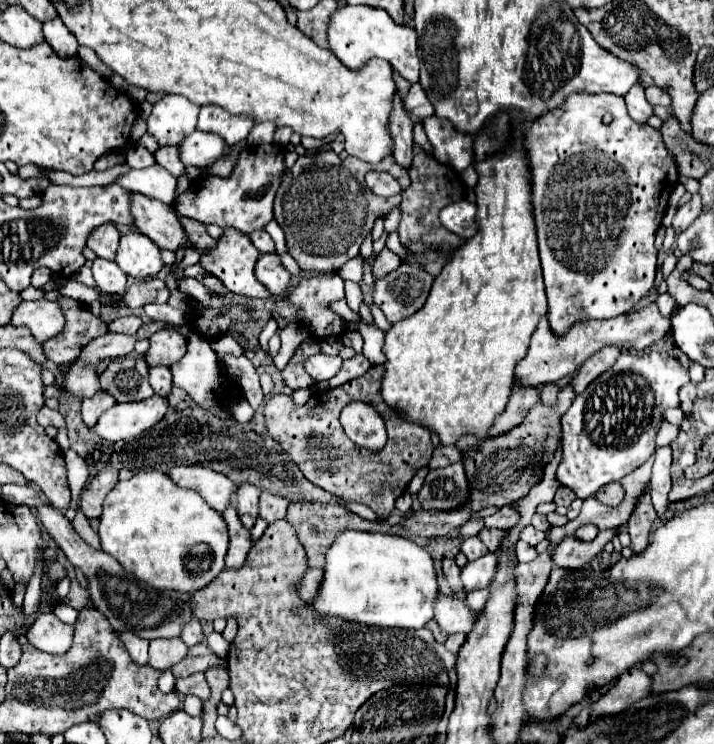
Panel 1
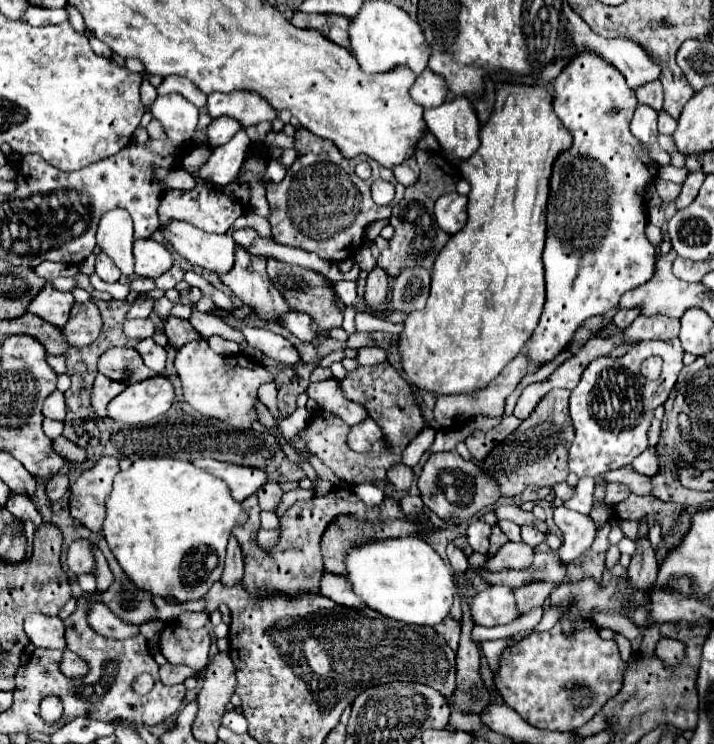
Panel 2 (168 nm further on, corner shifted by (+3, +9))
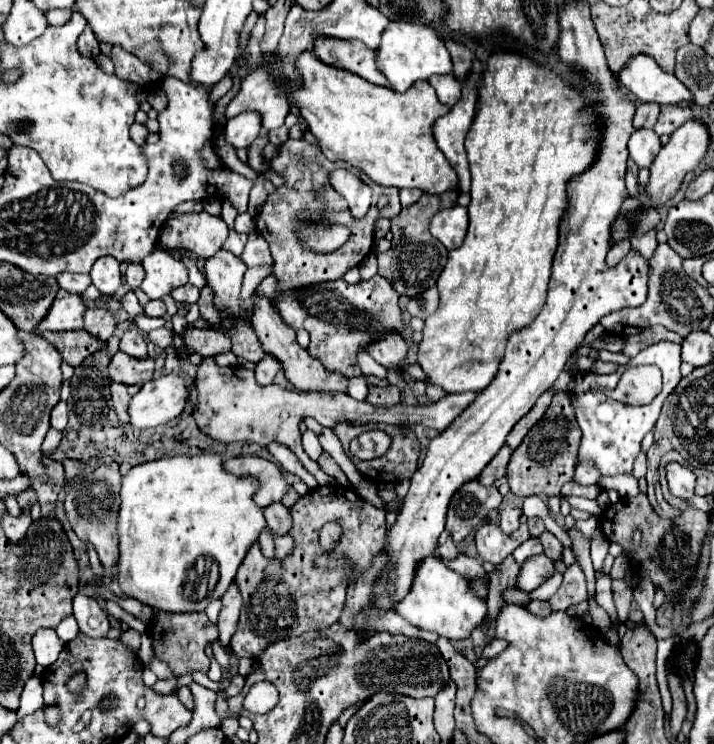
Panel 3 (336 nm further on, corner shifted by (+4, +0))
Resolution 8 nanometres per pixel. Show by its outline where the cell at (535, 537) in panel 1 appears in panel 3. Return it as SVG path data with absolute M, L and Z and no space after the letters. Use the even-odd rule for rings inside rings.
M529 537L525 543L521 543L521 545L513 551L513 557L515 557L515 561L521 565L527 557L539 555L541 551L543 551L543 547L541 547L539 539L537 539L537 537Z

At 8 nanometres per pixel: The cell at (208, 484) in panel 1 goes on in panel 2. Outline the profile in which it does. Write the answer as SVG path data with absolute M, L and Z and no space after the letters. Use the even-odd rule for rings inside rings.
M212 458L196 460L194 464L198 464L198 468L204 468L208 472L212 472L214 476L226 480L228 488L232 490L232 496L238 502L242 502L248 496L256 494L268 482L268 474L260 468L254 468L254 466L218 462L218 460L212 460Z

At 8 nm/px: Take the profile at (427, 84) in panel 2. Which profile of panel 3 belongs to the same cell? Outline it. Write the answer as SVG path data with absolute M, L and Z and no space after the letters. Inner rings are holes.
M437 75L429 77L429 85L435 87L437 97L443 105L455 105L461 97L461 83L453 75Z

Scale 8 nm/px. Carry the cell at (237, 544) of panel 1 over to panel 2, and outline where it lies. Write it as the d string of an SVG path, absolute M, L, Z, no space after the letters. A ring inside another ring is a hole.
M230 538L226 562L224 562L224 572L222 572L220 582L224 586L234 586L242 580L242 576L244 576L244 556L242 556L242 550L238 548L238 542L234 538Z

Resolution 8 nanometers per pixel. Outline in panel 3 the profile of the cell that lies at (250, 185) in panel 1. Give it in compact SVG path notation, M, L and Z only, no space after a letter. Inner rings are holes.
M201 213L171 215L159 233L161 247L187 249L199 257L211 257L223 247L229 235L229 227L221 217Z

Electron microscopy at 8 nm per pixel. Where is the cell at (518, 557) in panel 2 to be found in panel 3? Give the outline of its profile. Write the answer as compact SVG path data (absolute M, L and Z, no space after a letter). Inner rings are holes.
M541 553L537 557L529 557L529 561L525 561L525 565L521 565L521 569L519 569L517 589L521 589L521 591L533 591L547 577L551 577L553 573L555 573L553 561L547 555Z

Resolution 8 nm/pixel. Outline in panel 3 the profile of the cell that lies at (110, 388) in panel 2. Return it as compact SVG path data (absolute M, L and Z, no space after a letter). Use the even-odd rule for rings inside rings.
M111 383L111 401L113 401L113 409L119 417L121 423L127 423L129 421L129 415L127 415L127 405L129 405L129 399L139 391L137 385L119 385L119 383Z

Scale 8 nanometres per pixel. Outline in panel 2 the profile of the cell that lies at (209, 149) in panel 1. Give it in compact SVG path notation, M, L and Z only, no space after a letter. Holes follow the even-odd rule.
M232 116L214 118L212 124L208 126L208 142L210 146L222 146L240 130L242 130L242 124L238 124L238 120L234 120Z

